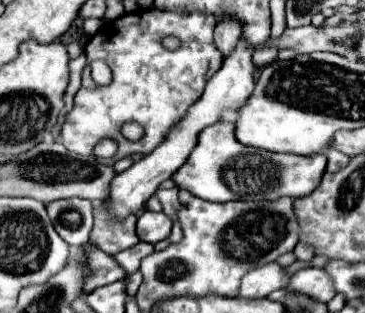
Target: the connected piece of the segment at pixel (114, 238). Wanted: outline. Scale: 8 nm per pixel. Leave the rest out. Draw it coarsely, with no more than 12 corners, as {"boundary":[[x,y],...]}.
{"boundary":[[102,206],[94,208],[90,236],[114,256],[138,242],[136,216],[110,222]]}

